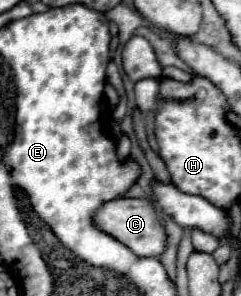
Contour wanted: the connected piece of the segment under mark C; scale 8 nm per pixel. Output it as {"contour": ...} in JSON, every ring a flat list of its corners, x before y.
{"contour":[[122,197,122,199,108,201,96,213,94,221,96,221,96,225,102,231,106,231,108,235,112,235,118,241,122,241,128,249,132,249,140,257,158,257,166,249,166,243,168,243,166,229,158,221,156,209,154,209,154,205,148,199,128,199,128,197]]}

